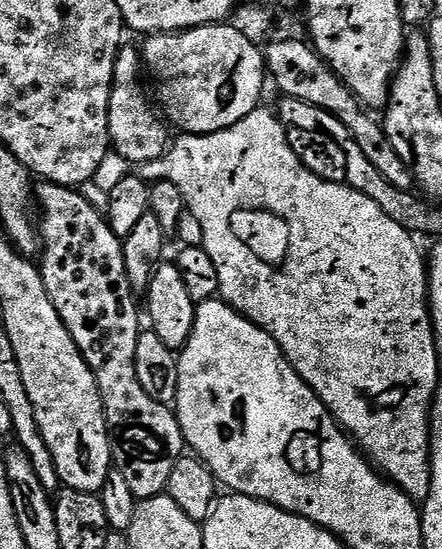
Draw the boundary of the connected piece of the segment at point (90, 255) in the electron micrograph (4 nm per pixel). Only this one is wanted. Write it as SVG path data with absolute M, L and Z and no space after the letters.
M42 183L35 192L35 200L39 205L41 203L41 212L39 208L39 267L41 269L41 277L43 278L43 286L47 286L47 294L51 298L51 302L55 306L55 310L59 310L59 318L63 318L63 326L67 326L67 330L71 334L71 338L75 342L75 346L83 354L83 358L87 362L87 366L91 370L91 374L95 378L95 382L99 386L99 394L103 402L103 410L105 411L105 425L109 427L109 443L113 445L113 463L115 470L119 474L123 474L123 478L127 478L127 486L131 486L131 494L135 494L138 500L146 500L152 496L162 495L168 489L169 479L171 478L171 470L175 470L177 461L181 459L186 451L185 436L181 432L181 423L177 421L176 411L170 405L155 402L155 398L151 398L151 394L147 394L147 390L143 390L143 386L139 386L139 374L135 374L135 342L141 336L143 331L143 320L137 317L137 304L133 287L129 285L127 278L127 270L123 262L123 240L111 230L108 219L104 215L97 213L97 208L85 196L80 196L80 191L65 188L61 184Z

